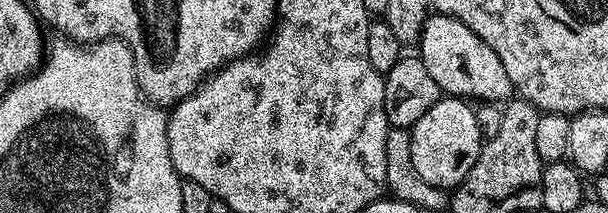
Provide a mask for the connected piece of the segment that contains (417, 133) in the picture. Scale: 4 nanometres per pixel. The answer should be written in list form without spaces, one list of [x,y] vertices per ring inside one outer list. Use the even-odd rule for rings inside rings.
[[[442,96],[409,129],[411,139],[411,163],[415,163],[415,171],[426,183],[437,189],[452,191],[461,184],[461,180],[475,167],[481,154],[483,136],[481,125],[473,114],[468,100],[459,97]]]

